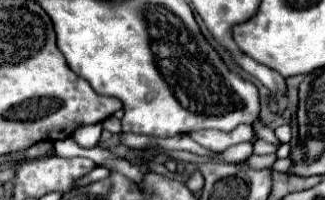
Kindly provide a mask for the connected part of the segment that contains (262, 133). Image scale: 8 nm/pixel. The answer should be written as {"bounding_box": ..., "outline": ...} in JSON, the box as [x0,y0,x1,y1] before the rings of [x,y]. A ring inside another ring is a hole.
{"bounding_box":[253,121,279,145],"outline":[[[259,121],[253,125],[253,129],[255,129],[255,135],[257,135],[259,139],[265,139],[265,141],[269,141],[269,143],[275,143],[275,145],[279,145],[279,139],[275,137],[275,133],[273,133],[271,129],[263,127]]]}

